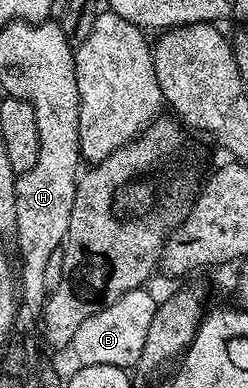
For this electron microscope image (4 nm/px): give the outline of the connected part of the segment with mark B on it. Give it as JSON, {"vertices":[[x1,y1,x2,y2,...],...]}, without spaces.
{"vertices":[[148,288,134,292,126,292,110,308,102,308,102,312,94,312,90,320,83,322,74,332,74,340,70,347,76,353,80,366,90,364,114,364,125,368,135,367,138,356,142,356,142,344,146,344,146,332,150,328,150,320,154,320,157,299,152,299]]}

